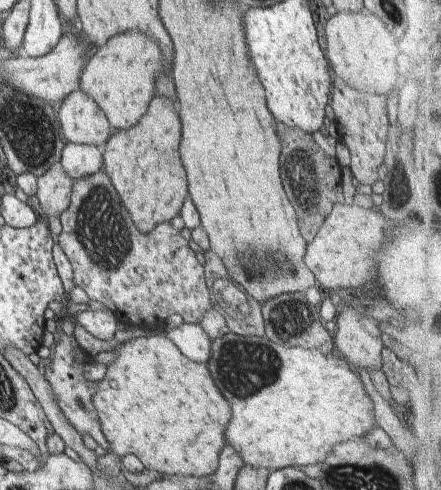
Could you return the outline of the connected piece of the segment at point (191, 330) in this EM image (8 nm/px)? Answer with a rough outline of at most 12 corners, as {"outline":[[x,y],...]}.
{"outline":[[198,323],[166,336],[189,360],[209,360],[212,339]]}

